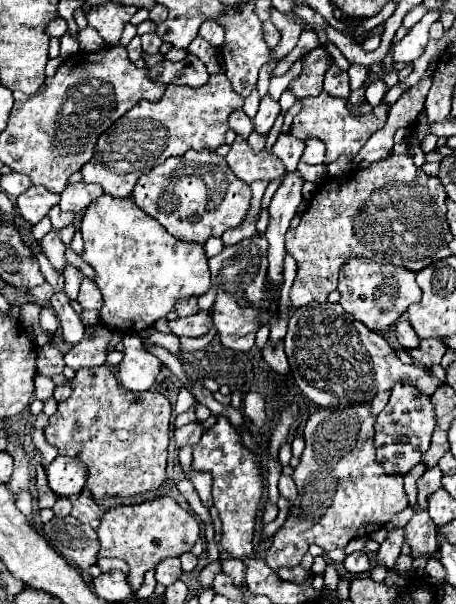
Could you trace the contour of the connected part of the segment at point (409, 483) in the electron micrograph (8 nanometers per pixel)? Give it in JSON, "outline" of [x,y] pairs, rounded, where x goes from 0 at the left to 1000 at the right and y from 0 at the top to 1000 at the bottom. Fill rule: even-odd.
{"outline":[[[912,770],[899,783],[886,786],[886,813],[890,813],[890,823],[895,823],[895,839],[904,839],[904,843],[917,839],[912,836],[917,833],[917,826],[912,826],[912,796],[930,780],[934,780],[930,770]]]}

